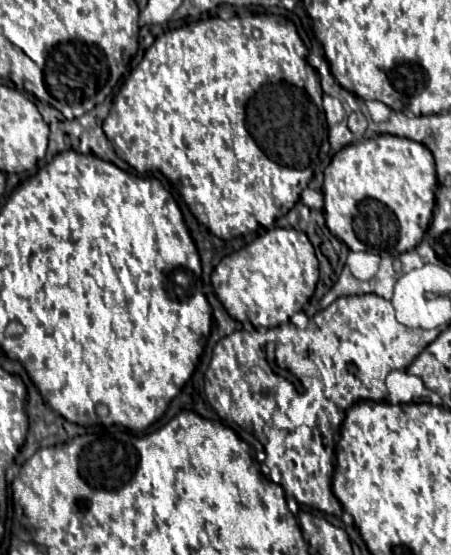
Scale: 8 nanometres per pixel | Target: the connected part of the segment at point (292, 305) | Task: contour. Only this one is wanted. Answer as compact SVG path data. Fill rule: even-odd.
M270 228L252 244L226 256L214 268L211 283L226 312L238 320L250 320L252 326L274 328L300 312L314 294L318 282L318 258L308 236L300 230Z

